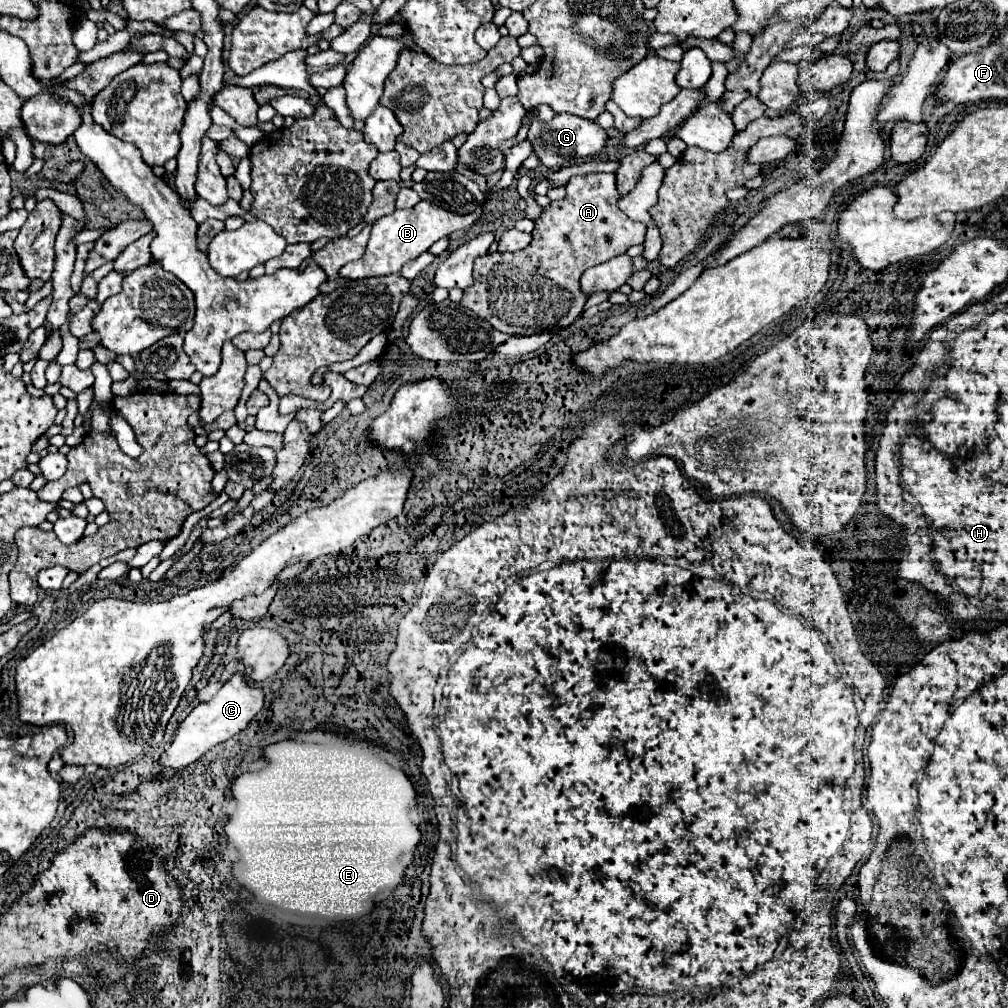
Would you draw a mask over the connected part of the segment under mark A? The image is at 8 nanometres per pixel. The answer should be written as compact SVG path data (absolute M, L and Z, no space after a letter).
M588 174L574 176L566 184L566 198L552 202L550 208L542 212L542 216L534 222L532 242L526 250L520 252L492 252L474 260L474 282L464 290L462 304L476 312L480 318L490 322L496 330L506 334L528 336L536 332L548 332L552 328L566 328L580 314L588 296L578 288L578 280L584 270L602 264L610 258L624 254L630 246L642 244L646 236L646 224L630 220L618 208L618 190L614 184L614 174Z

